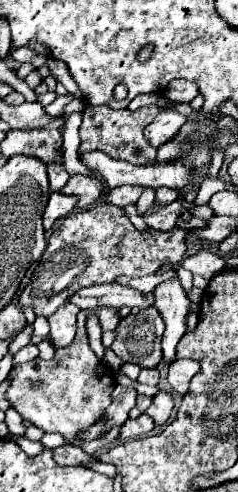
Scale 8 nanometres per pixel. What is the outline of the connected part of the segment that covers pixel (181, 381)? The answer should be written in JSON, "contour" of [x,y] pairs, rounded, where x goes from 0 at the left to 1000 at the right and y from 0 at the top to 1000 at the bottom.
{"contour":[[[739,730],[706,750],[706,778],[748,803],[782,803],[807,766],[840,754],[840,738],[807,730]]]}

